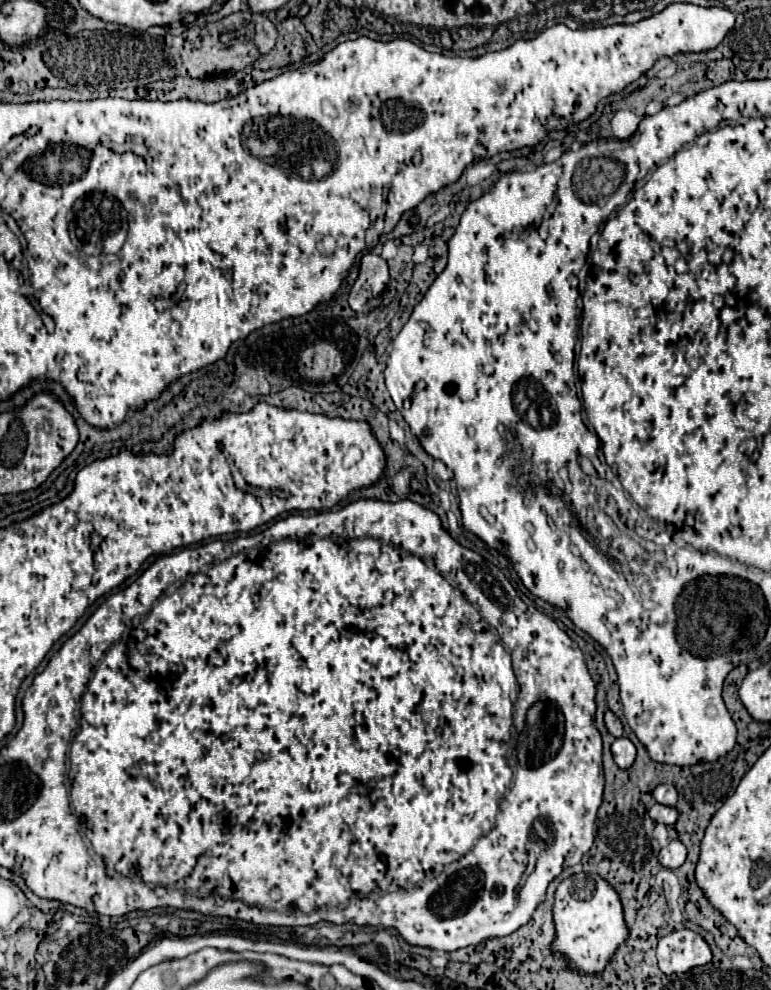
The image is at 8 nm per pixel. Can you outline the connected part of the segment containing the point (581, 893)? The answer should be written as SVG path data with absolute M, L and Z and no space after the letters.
M592 872L572 874L558 884L554 902L554 924L556 940L552 948L566 954L570 968L588 974L602 972L614 950L628 936L618 894L614 892L614 888L610 888L610 884L606 884L606 880L602 880L602 876Z

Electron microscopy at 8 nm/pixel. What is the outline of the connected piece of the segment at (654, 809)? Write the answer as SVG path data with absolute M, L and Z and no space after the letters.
M652 804L648 814L654 822L660 822L660 824L674 824L674 820L678 820L678 810L662 806L662 804Z

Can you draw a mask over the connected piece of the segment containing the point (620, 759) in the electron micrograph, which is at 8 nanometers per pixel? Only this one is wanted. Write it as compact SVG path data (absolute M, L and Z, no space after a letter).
M616 738L612 744L612 756L620 768L630 768L636 758L636 748L628 738Z

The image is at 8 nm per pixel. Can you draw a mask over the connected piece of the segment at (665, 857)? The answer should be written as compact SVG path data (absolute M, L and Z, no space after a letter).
M672 840L666 848L660 850L658 860L660 860L660 864L664 868L670 868L670 870L680 868L684 864L684 860L686 860L686 848L684 848L684 844L680 840Z

